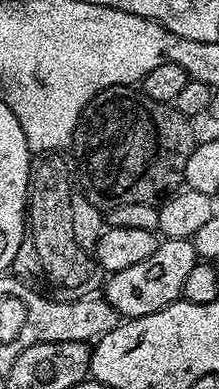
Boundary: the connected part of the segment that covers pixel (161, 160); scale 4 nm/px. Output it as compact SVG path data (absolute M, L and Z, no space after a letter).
M132 86L108 87L99 92L83 109L77 129L71 135L71 151L81 162L79 179L89 202L98 209L136 203L156 204L162 197L178 190L185 181L187 157L191 157L195 146L193 127L189 123L192 123L190 116L179 113L176 106L151 101L151 97L142 95Z

